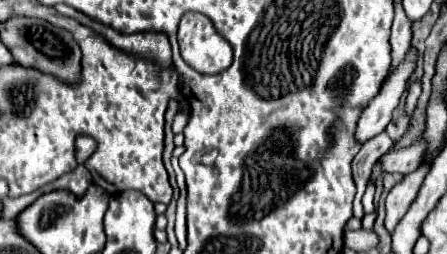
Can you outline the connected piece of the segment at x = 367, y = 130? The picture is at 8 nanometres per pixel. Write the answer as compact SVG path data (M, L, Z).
M410 49L406 61L400 65L400 71L396 71L396 75L392 75L392 79L386 85L382 85L382 91L376 95L376 99L372 99L372 103L364 109L364 115L358 119L354 135L354 139L360 145L382 133L390 123L392 111L398 105L400 95L412 75L414 63L416 63L416 49Z

